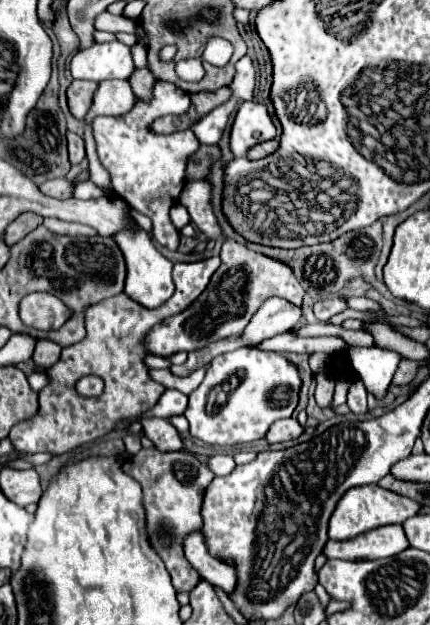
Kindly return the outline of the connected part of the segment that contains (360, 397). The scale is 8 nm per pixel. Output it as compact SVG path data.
M355 379L347 394L346 404L354 414L366 414L368 412L367 390L360 379Z

